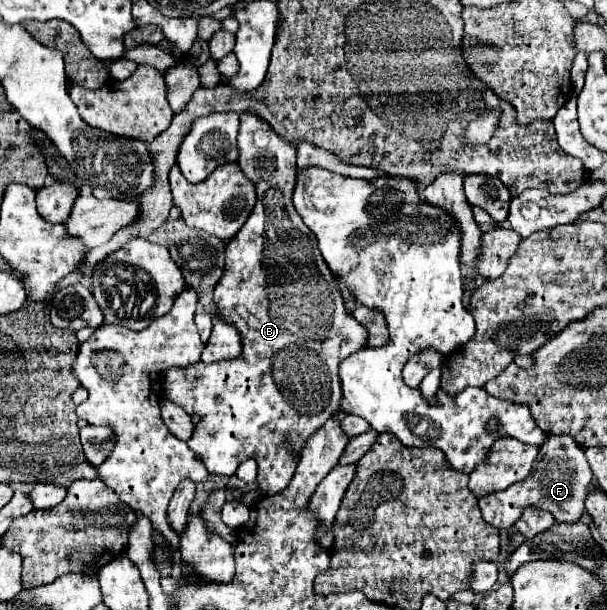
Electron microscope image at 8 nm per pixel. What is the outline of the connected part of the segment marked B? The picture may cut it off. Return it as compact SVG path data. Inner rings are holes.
M241 114L237 146L239 168L255 184L257 202L243 228L225 248L225 270L215 286L213 302L217 306L215 314L235 324L241 332L243 354L235 360L213 364L197 362L191 366L165 370L163 394L187 414L201 416L187 444L203 460L211 474L233 476L239 462L253 456L259 462L259 492L271 496L281 492L295 472L293 452L285 448L283 438L289 434L295 442L295 450L299 450L307 436L321 428L325 420L339 410L337 404L343 398L343 392L337 366L343 358L365 346L367 332L351 314L345 314L345 302L341 302L341 292L337 290L333 274L317 248L317 240L293 208L291 194L297 174L295 146L277 136L267 122L251 114ZM307 262L311 262L309 276L299 276L295 268ZM261 426L269 426L269 432L263 430L265 434L257 434Z

